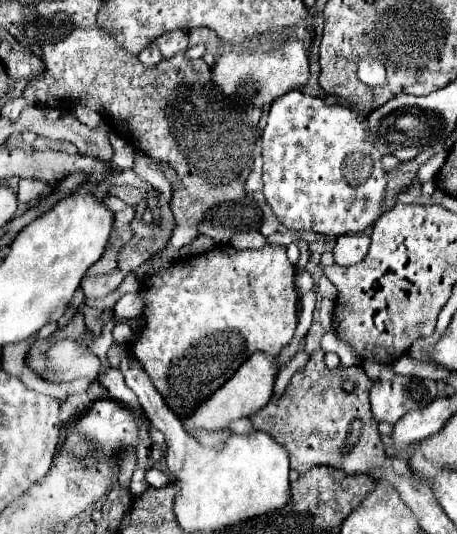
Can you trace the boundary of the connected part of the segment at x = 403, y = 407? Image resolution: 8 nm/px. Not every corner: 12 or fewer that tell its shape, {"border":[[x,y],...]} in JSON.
{"border":[[363,362],[373,382],[371,412],[397,424],[437,396],[433,380]]}

